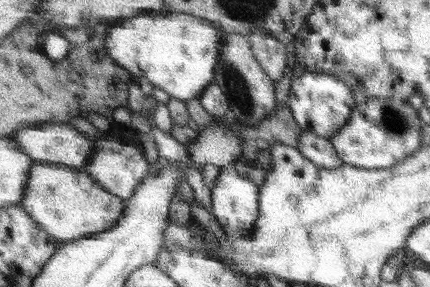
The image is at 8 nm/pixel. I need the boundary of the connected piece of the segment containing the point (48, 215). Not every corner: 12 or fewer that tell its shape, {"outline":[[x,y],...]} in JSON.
{"outline":[[36,162],[21,205],[59,243],[123,220],[83,168]]}

